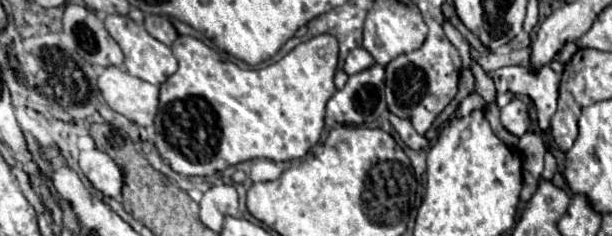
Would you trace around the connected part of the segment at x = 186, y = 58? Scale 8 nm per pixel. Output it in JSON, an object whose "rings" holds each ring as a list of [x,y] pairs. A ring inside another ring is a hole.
{"rings":[[[319,34],[313,36],[307,42],[301,42],[297,48],[293,48],[287,56],[283,56],[279,62],[261,68],[261,70],[243,70],[237,64],[233,64],[231,60],[221,60],[219,54],[215,50],[211,50],[207,44],[203,44],[201,40],[193,38],[193,36],[179,36],[175,40],[175,44],[171,46],[179,66],[177,72],[171,74],[163,84],[161,84],[161,98],[159,98],[159,114],[155,120],[155,128],[157,128],[157,136],[155,136],[155,146],[161,154],[161,158],[169,160],[171,168],[177,174],[183,176],[211,176],[215,172],[223,172],[229,166],[235,166],[239,162],[247,162],[247,160],[255,160],[255,158],[269,158],[273,162],[285,162],[285,160],[295,160],[295,158],[303,158],[321,138],[323,132],[323,118],[325,118],[325,104],[327,100],[335,94],[335,84],[333,84],[333,76],[337,70],[337,56],[339,56],[339,44],[331,34]]]}

